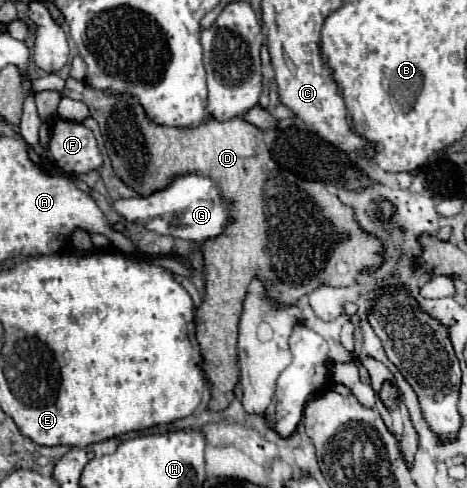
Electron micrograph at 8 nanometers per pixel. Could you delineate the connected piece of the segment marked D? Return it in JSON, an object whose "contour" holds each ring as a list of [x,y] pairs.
{"contour":[[[67,79],[63,93],[55,91],[41,91],[35,95],[37,111],[41,121],[49,121],[53,117],[53,99],[71,97],[87,103],[91,115],[97,119],[101,127],[101,135],[107,147],[107,153],[111,157],[115,173],[133,187],[139,195],[153,193],[155,189],[163,189],[167,181],[171,181],[171,175],[179,173],[207,173],[209,177],[215,177],[219,181],[219,187],[231,201],[235,201],[235,221],[227,227],[227,233],[223,237],[217,237],[215,241],[207,241],[203,245],[203,259],[205,259],[205,289],[207,295],[201,303],[201,307],[195,311],[195,323],[197,323],[197,341],[203,355],[203,371],[207,379],[213,385],[213,397],[209,403],[209,409],[221,411],[229,405],[233,399],[233,387],[239,381],[239,369],[237,369],[237,323],[241,317],[241,303],[247,291],[247,285],[253,277],[259,277],[267,287],[271,297],[281,305],[295,305],[299,297],[311,293],[321,283],[343,287],[343,285],[355,285],[357,277],[363,269],[369,273],[377,271],[385,261],[385,245],[379,237],[369,235],[361,229],[361,225],[355,221],[355,211],[349,205],[343,205],[337,195],[329,193],[323,183],[319,181],[303,181],[289,171],[281,171],[281,167],[273,161],[267,143],[263,141],[263,131],[251,123],[247,123],[243,117],[233,117],[229,121],[217,121],[215,117],[205,117],[199,127],[167,127],[157,125],[147,117],[143,111],[143,105],[133,95],[123,93],[105,93],[89,87],[83,81]]]}

